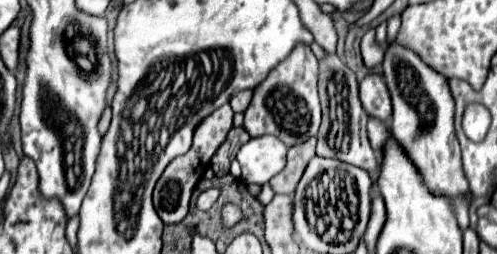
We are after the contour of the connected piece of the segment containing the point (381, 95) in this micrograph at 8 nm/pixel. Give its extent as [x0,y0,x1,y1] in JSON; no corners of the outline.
[360,73,392,121]

